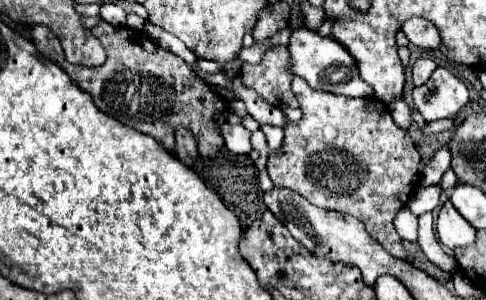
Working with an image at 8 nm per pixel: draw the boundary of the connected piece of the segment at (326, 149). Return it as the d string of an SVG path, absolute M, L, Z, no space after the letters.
M303 77L293 79L293 93L299 101L299 109L303 111L303 119L299 123L289 123L285 127L285 139L281 151L277 155L269 155L267 173L275 187L287 187L291 191L301 193L307 201L317 207L341 211L357 217L365 223L367 231L381 241L381 245L399 259L407 259L407 249L403 239L397 235L393 219L399 209L403 209L409 201L409 195L415 191L419 183L419 151L411 143L407 131L399 129L389 113L389 107L379 99L353 99L345 95L315 91Z

